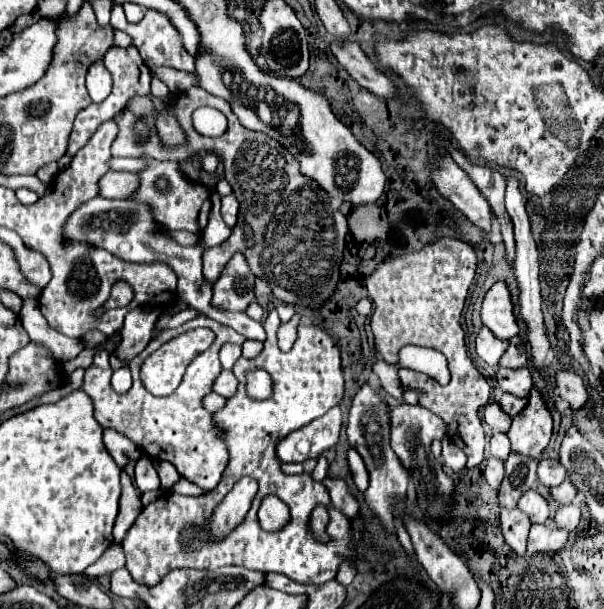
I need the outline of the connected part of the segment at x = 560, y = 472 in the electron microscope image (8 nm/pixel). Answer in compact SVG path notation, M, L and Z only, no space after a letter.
M541 460L537 476L539 476L539 482L543 486L547 486L547 488L559 486L567 478L565 468L563 468L563 464L559 460Z

